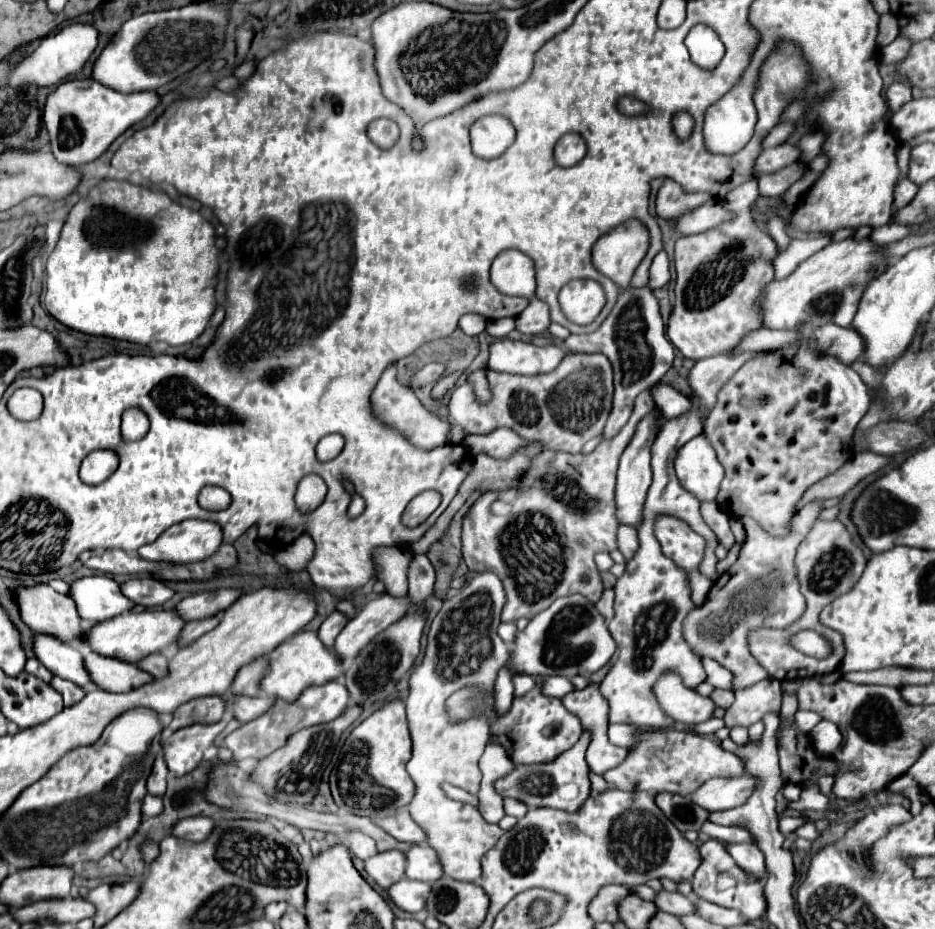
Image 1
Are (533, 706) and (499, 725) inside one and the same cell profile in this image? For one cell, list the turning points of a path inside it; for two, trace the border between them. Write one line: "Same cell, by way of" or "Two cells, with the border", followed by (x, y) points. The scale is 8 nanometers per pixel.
Same cell, by way of (517, 707), (500, 725)

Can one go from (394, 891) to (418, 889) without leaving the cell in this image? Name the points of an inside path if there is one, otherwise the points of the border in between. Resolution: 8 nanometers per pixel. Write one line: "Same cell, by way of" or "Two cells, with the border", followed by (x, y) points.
Same cell, by way of (406, 889)

